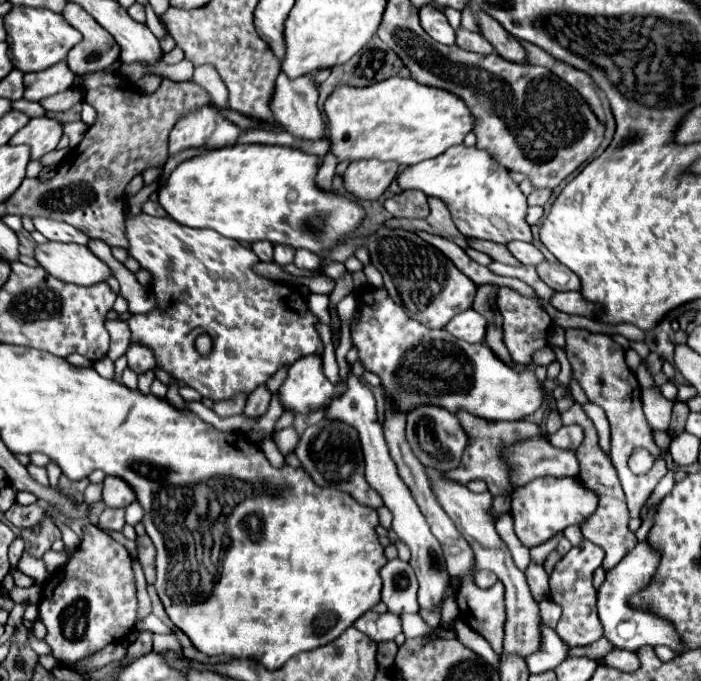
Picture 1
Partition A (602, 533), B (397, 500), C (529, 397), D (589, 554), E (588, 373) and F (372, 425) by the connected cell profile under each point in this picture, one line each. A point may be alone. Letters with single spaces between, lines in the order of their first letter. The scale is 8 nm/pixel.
A
B F
C
D
E

